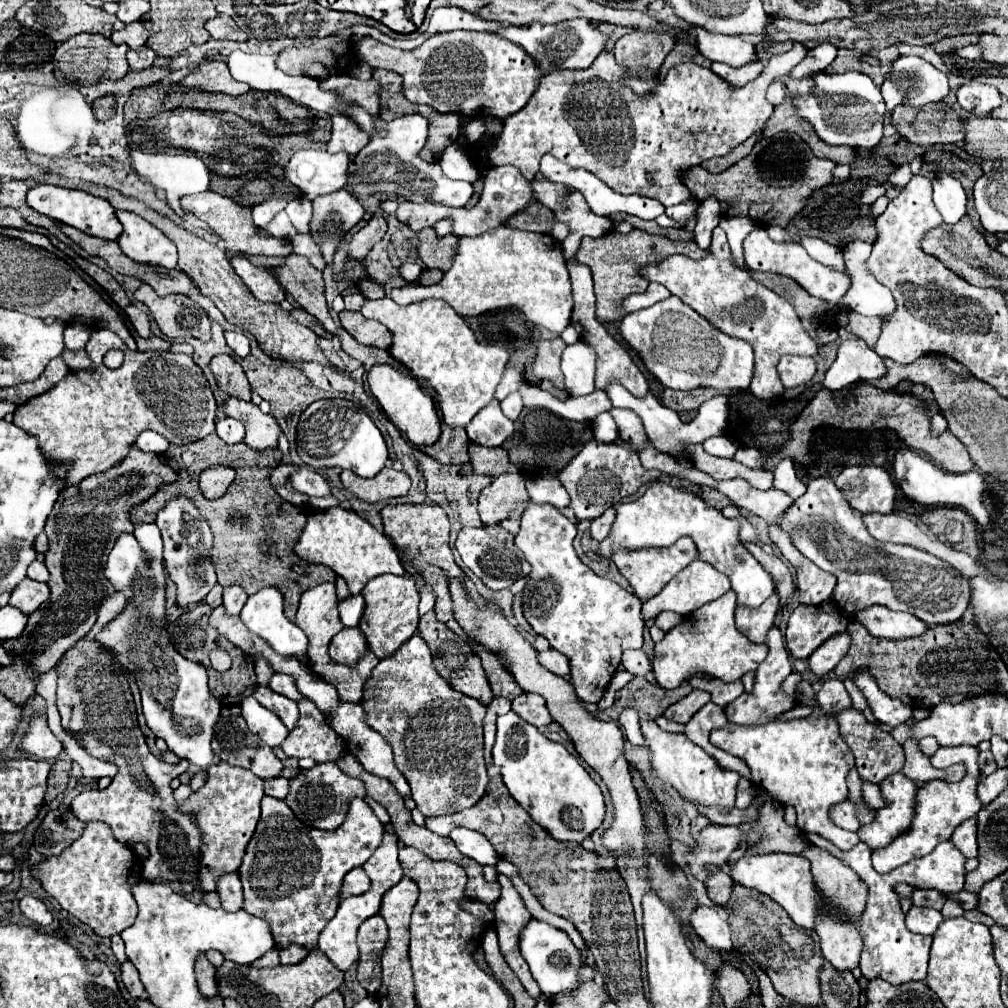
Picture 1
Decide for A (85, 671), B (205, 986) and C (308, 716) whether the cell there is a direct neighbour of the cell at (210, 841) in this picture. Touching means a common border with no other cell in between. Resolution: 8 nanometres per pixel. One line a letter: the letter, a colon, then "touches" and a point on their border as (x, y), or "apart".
A: touches (202, 840)
B: apart
C: apart

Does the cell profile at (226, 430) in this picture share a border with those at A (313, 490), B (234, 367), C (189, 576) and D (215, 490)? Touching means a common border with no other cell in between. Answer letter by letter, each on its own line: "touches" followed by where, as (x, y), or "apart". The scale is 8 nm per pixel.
A: apart
B: apart
C: apart
D: apart

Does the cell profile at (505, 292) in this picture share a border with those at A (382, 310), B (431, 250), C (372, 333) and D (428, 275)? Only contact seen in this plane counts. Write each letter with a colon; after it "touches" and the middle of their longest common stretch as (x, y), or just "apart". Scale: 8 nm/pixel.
A: touches (428, 298)
B: touches (453, 255)
C: apart
D: touches (431, 284)

